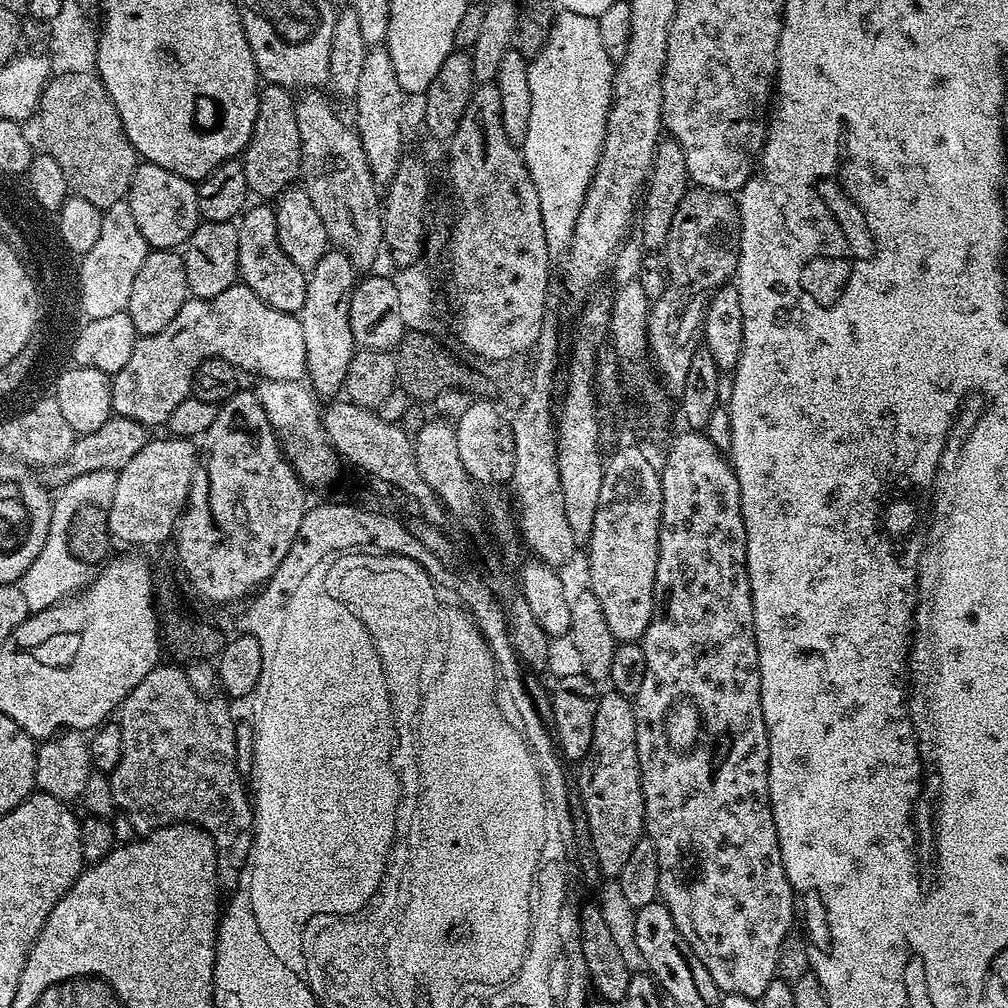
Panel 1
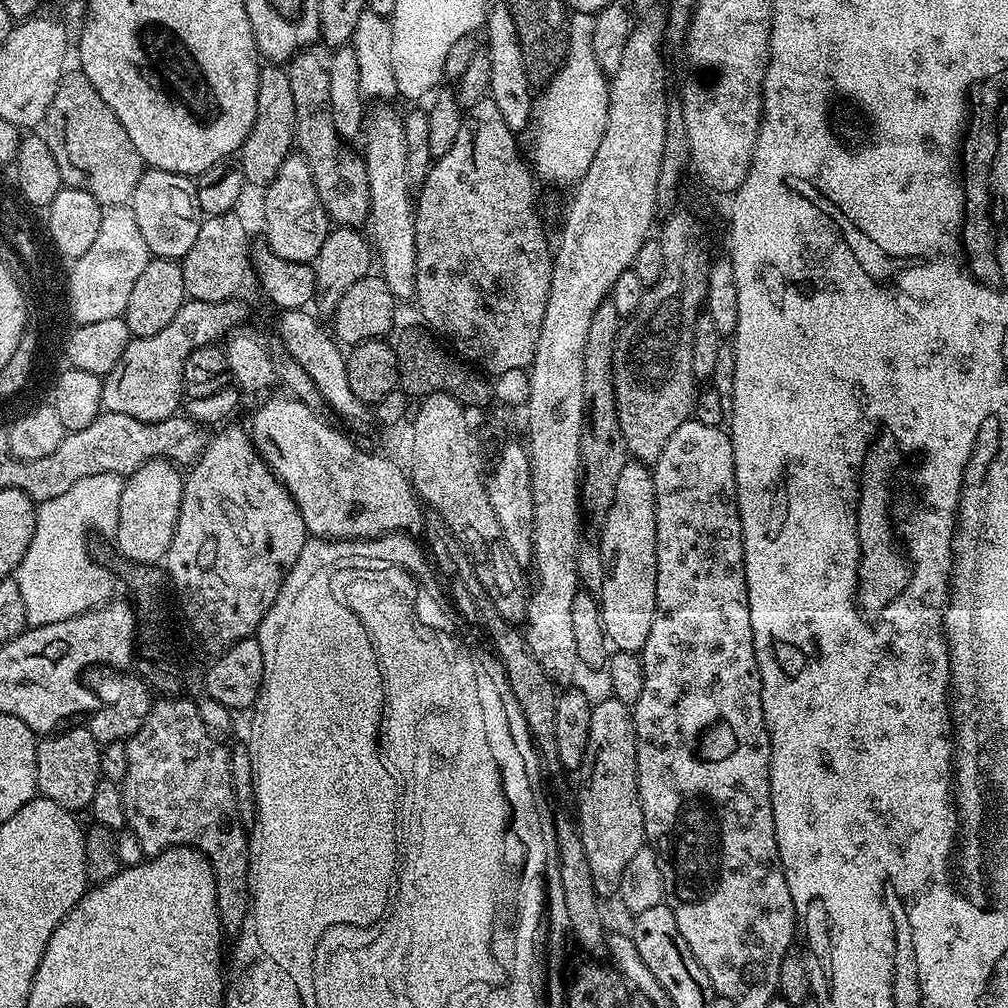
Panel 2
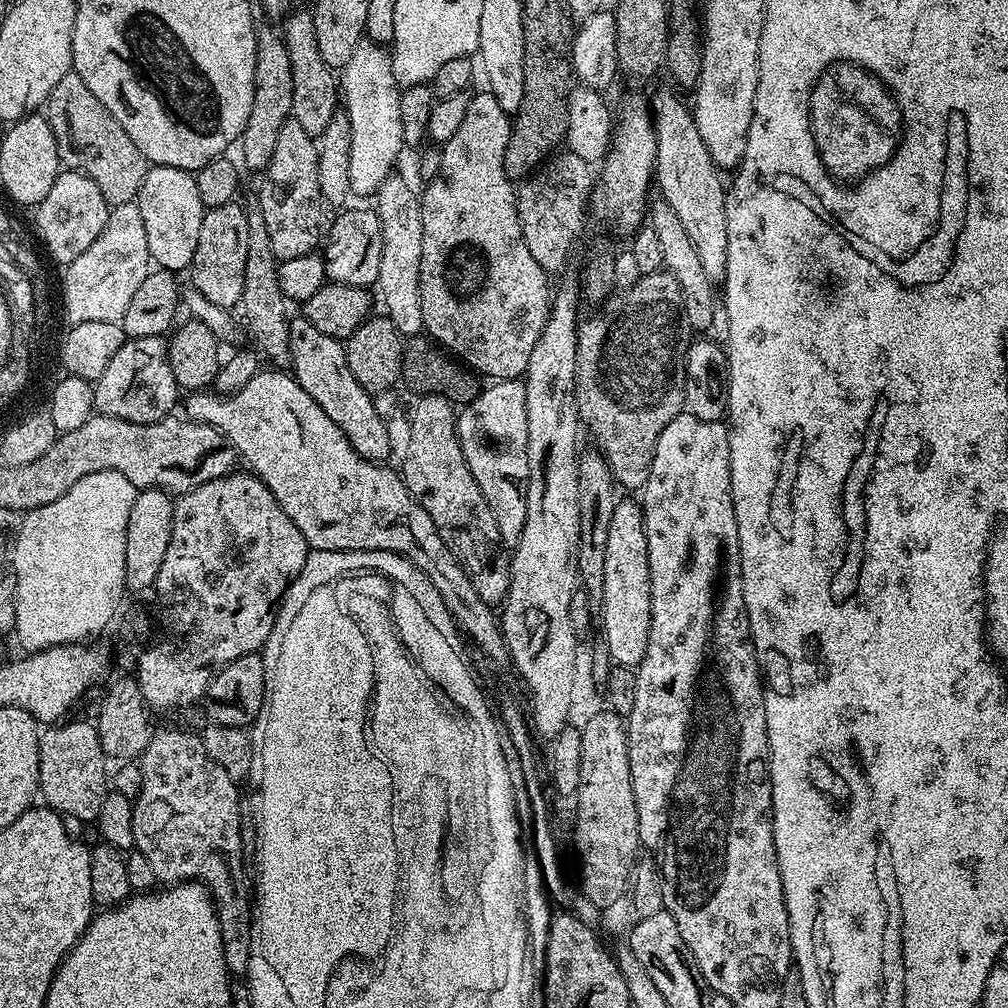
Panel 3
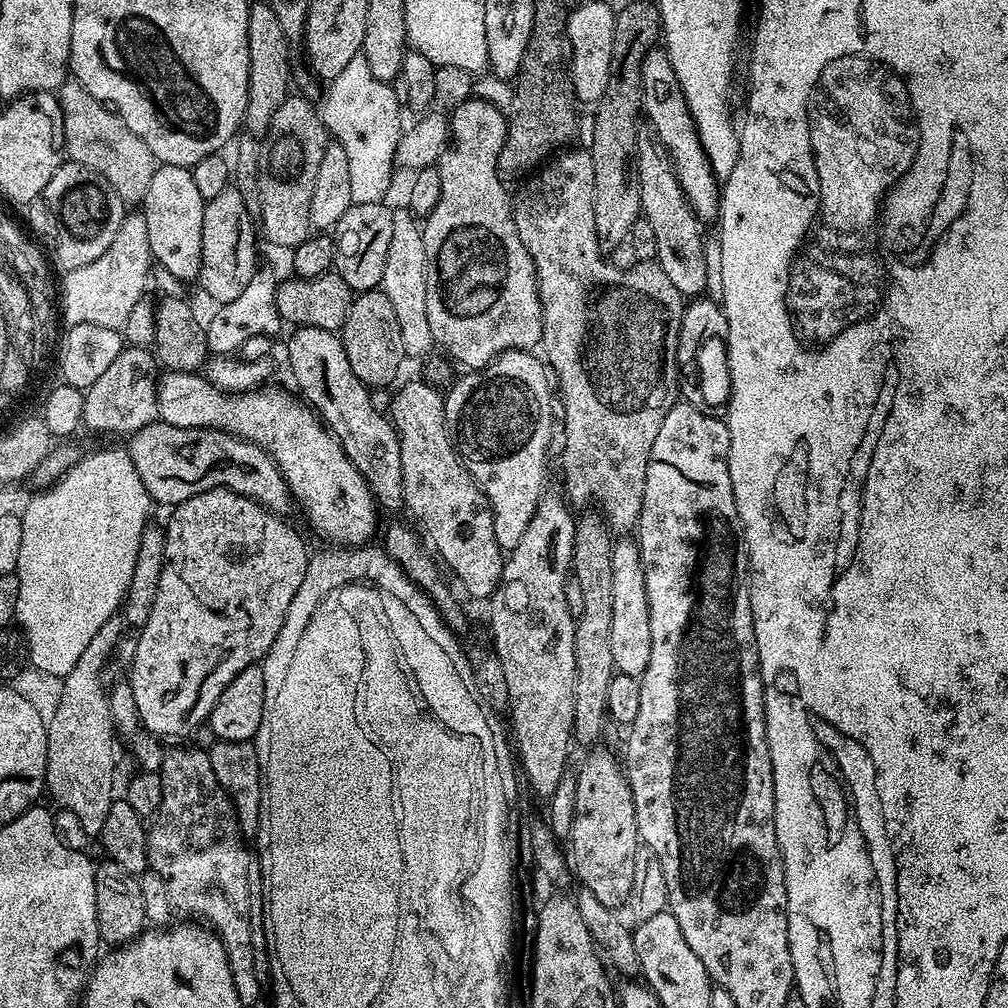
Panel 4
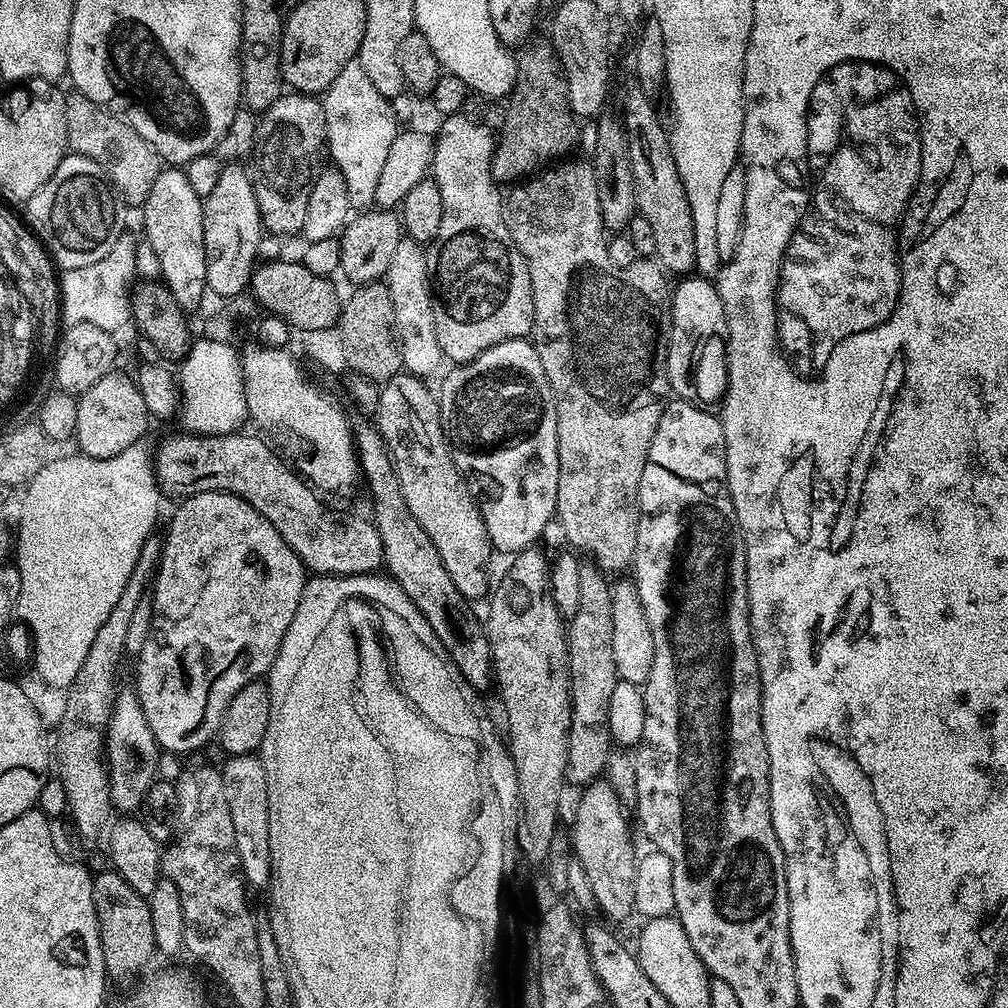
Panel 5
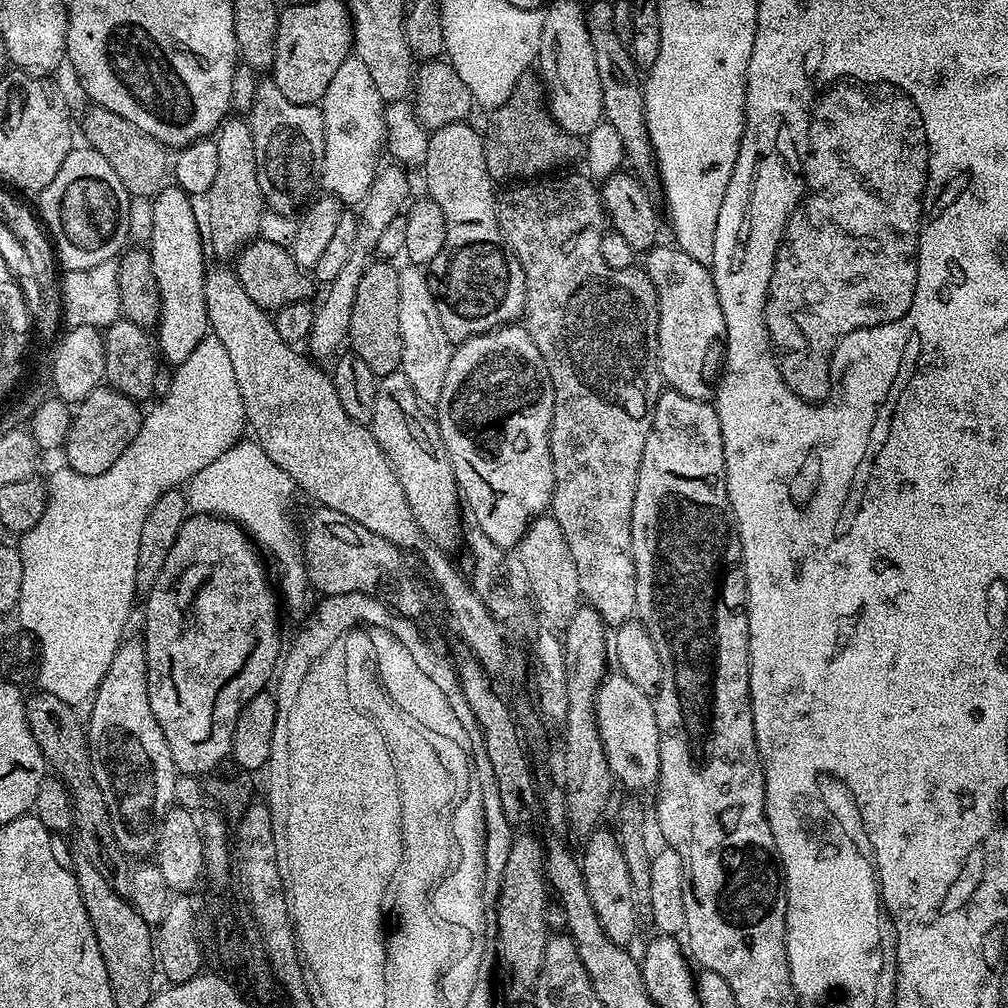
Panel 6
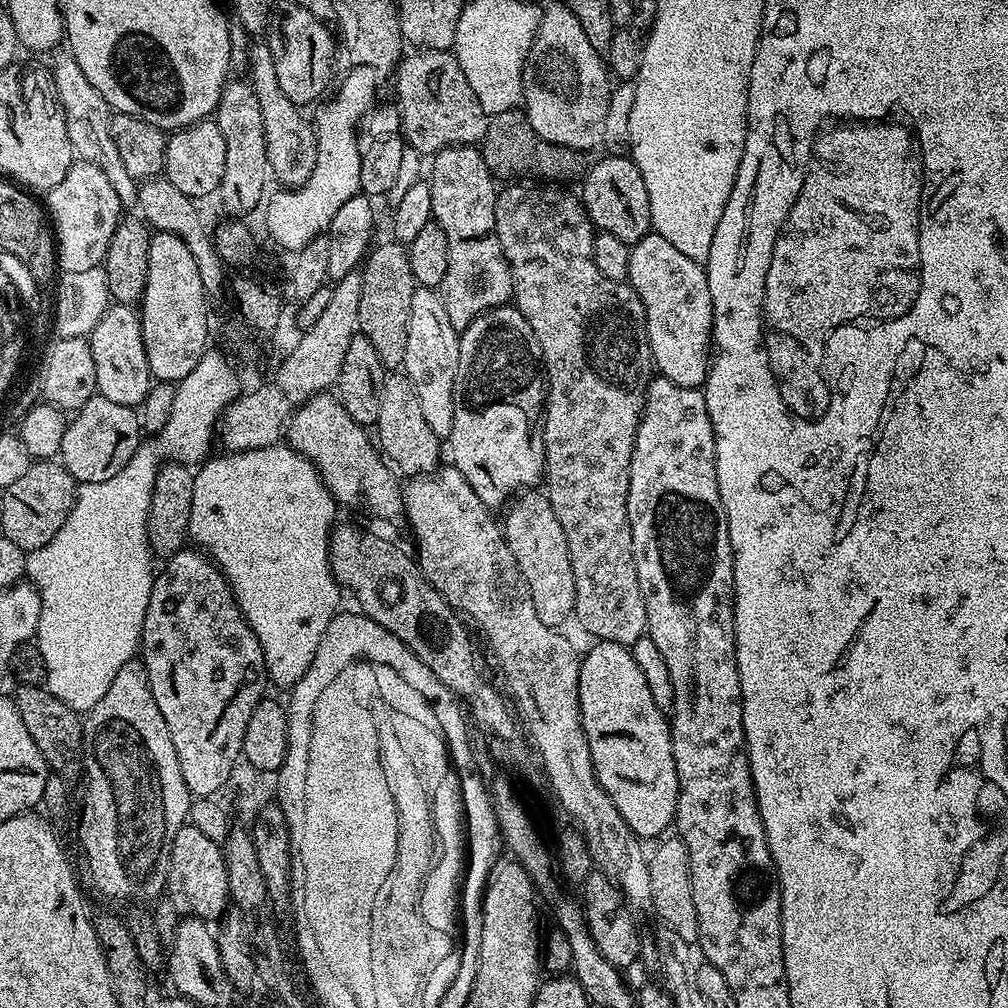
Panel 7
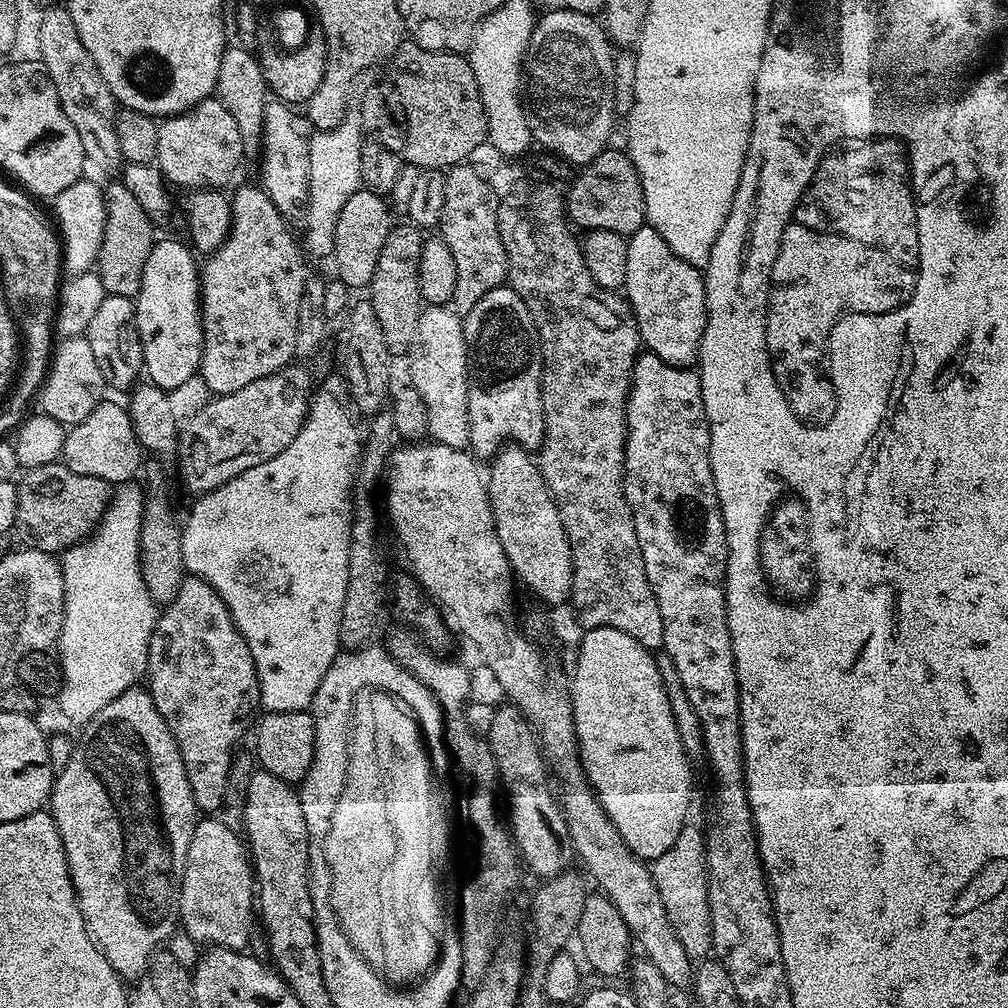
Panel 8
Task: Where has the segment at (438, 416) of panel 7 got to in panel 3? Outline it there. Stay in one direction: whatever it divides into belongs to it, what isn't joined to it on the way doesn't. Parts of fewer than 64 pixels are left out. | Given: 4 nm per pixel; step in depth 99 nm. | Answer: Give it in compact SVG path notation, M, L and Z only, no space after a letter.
M399 174L382 182L374 197L374 211L382 222L382 266L376 284L384 299L383 311L400 331L401 337L419 337L424 332L422 298L420 297L420 263L422 262L422 210L421 197Z

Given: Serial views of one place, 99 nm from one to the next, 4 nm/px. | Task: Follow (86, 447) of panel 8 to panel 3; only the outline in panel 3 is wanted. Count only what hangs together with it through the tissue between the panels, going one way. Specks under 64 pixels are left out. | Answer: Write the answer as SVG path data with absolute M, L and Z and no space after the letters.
M154 338L125 339L122 350L114 354L110 366L94 381L94 409L101 416L122 418L135 424L153 424L173 415L178 408L178 389L174 370L168 361L168 340Z

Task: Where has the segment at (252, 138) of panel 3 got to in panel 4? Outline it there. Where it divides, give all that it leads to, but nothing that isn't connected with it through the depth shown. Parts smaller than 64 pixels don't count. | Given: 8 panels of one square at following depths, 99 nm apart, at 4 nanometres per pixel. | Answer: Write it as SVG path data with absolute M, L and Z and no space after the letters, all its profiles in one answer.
M266 2L253 3L248 9L248 45L250 46L250 78L248 79L248 105L244 111L243 127L260 138L267 133L278 106L290 95L290 72L288 76L288 48L290 41L282 34L274 10Z

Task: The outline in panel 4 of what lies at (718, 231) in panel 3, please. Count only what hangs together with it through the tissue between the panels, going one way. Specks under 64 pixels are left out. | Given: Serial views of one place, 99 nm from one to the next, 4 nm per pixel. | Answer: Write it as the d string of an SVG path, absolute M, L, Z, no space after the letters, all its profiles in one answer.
M663 46L652 48L641 64L641 102L647 123L652 125L658 138L662 138L662 146L668 148L668 156L672 159L676 177L694 214L701 222L715 221L720 215L722 184L706 158L706 150L698 138L698 130L690 114L690 106L686 106L686 98L682 94L678 74L674 74L670 54Z

